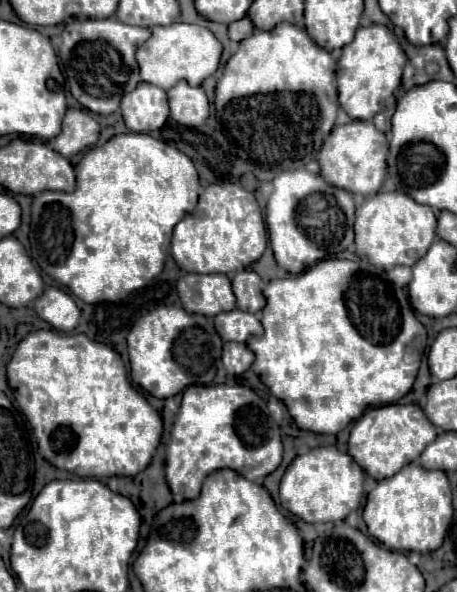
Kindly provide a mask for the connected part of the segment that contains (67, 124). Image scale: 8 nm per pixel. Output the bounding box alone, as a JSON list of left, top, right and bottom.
[52,109,100,157]

